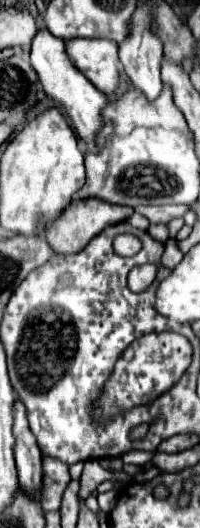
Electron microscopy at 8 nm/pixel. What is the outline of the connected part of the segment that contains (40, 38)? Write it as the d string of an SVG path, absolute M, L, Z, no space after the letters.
M46 28L34 36L30 60L32 60L32 68L36 70L42 86L44 86L44 92L58 104L58 108L62 108L62 112L66 114L66 118L70 120L70 124L74 126L78 136L84 140L86 150L96 152L94 138L96 138L96 132L104 124L102 108L108 104L106 96L102 96L102 92L98 88L94 88L94 84L90 84L90 80L86 80L86 76L82 76L74 68L74 64L70 64L70 58L64 52L64 42L56 36L52 36Z

